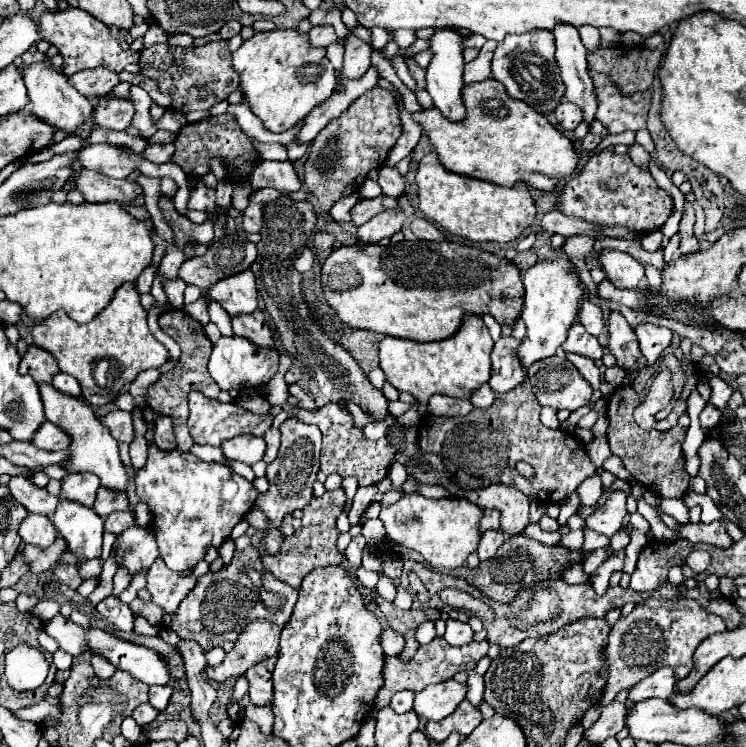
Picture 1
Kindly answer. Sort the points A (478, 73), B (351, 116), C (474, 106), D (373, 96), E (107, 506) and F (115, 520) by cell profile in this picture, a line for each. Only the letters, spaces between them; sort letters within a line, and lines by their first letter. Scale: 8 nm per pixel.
A
B D
C
E
F

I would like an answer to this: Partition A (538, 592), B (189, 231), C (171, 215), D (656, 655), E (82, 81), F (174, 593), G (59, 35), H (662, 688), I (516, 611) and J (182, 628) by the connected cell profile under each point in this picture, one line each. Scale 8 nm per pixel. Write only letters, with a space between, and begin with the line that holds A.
A I
B C
D
E
F
G
H
J

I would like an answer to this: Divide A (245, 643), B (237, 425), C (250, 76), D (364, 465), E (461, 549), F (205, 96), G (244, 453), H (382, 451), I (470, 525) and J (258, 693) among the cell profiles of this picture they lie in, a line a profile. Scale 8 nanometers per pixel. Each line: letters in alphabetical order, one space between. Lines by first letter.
A
B
C
D H
E I
F
G
J

